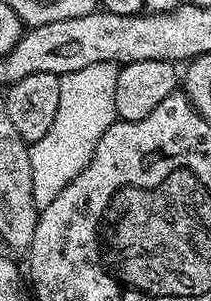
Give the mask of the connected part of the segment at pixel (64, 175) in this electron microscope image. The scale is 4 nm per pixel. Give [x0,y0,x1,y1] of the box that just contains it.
[30,63,119,209]

